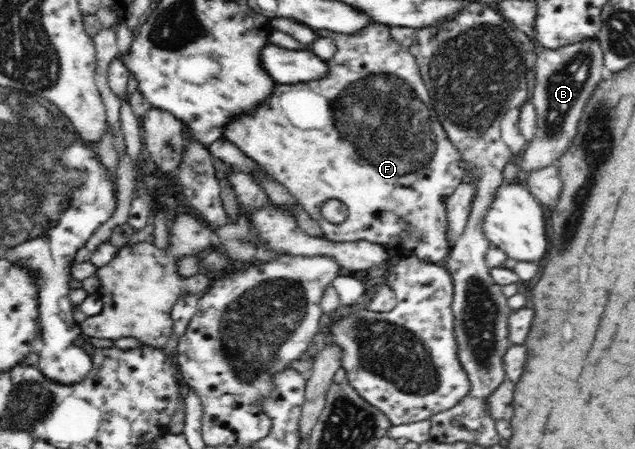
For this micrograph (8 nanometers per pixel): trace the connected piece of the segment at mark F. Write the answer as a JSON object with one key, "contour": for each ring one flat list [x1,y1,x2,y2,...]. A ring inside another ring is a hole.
{"contour":[[371,23,362,28,362,31,345,35,343,33,330,33,329,36,337,45,337,52,331,60,327,61,328,71,323,79,315,79,297,84,276,84,275,92,261,102,255,110,241,114,233,118,223,129,222,137,229,140,243,151,243,154,251,157,256,163,259,163,267,173,277,182,283,184,285,188,293,195,298,204,316,220,323,230,323,238,335,243,347,243,355,241,367,241,375,244,383,244,392,251,399,252,401,256,417,257,426,263,442,264,450,251,446,232,447,232,447,207,448,199,457,186,462,181,465,163,459,155,459,149,451,143,449,135,441,126,437,113,431,104,431,98,427,94,425,81,420,75,420,70,416,59,406,50,403,49,391,37,389,25,381,23],[330,198,336,198,347,206,348,216,339,224,331,224,321,215,321,207]]}

